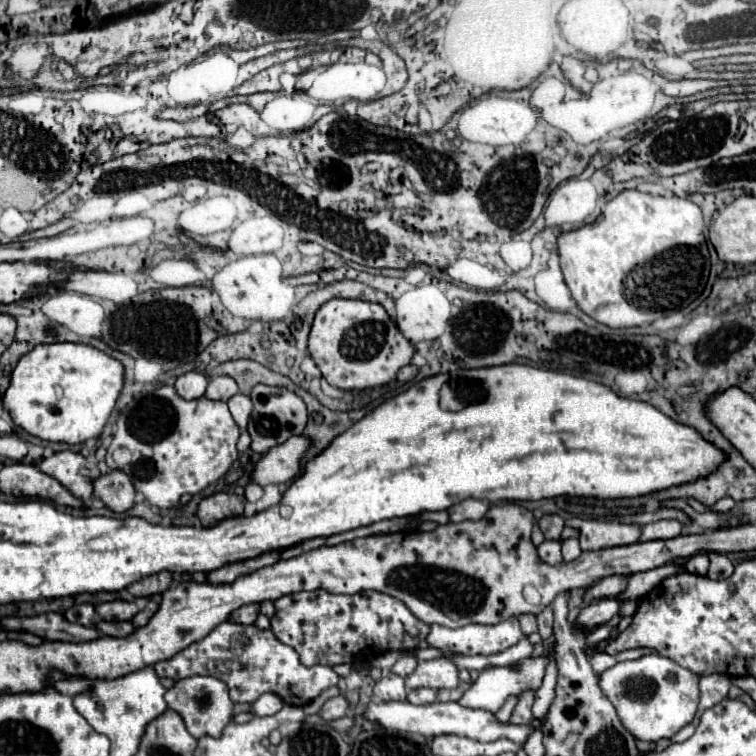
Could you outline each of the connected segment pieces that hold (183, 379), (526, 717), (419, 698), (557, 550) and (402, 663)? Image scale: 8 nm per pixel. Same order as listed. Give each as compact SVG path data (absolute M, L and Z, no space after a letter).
M185 372L177 378L175 382L175 390L181 398L185 400L195 400L195 398L201 398L205 394L205 388L207 388L207 382L209 378L203 374L203 372Z
M523 694L523 698L519 700L519 704L515 706L513 714L511 714L511 720L509 724L515 724L515 726L521 726L521 724L527 724L531 720L531 706L533 706L533 694Z
M419 688L419 690L411 690L407 694L407 700L411 704L433 704L437 700L437 692L431 688Z
M545 540L541 546L537 546L537 556L545 564L561 564L561 544Z
M401 656L393 666L391 666L391 672L397 674L397 676L409 676L417 666L417 658L415 656Z

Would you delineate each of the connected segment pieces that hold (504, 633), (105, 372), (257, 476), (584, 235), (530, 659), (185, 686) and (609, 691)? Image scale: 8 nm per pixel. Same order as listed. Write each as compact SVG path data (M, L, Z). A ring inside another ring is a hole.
M507 618L495 626L469 624L463 628L445 628L439 624L431 626L427 642L443 652L459 654L495 654L517 644L521 640L521 628L517 618Z
M43 344L17 362L3 406L17 426L41 440L83 444L103 432L123 388L123 378L123 364L91 344Z
M291 436L287 442L273 446L261 456L251 472L251 482L259 486L289 482L299 474L299 460L309 448L309 440L303 436Z
M623 190L607 202L601 216L583 228L563 232L557 240L565 282L577 306L609 328L651 324L671 310L689 306L701 296L709 278L709 250L705 242L701 208L679 196L651 196L639 190Z
M543 654L543 656L527 656L519 662L513 662L509 666L495 666L495 668L487 668L479 674L479 678L469 686L469 690L461 696L459 704L461 706L467 706L467 708L479 708L479 710L485 710L485 712L491 712L495 714L505 702L509 696L521 696L525 690L533 690L537 692L541 688L541 682L543 682L543 676L545 676L545 668L549 666L549 656Z
M191 676L191 678L179 680L171 690L167 690L165 698L169 708L173 708L185 720L187 732L193 738L201 738L201 736L219 738L223 728L231 722L231 716L233 716L233 702L229 698L229 690L225 682L219 682L217 678L211 678L211 676Z
M659 654L617 662L599 674L599 688L615 706L623 726L637 740L647 742L657 742L677 734L695 718L699 704L699 676Z

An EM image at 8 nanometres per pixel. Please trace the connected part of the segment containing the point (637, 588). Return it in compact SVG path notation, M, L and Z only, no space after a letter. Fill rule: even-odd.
M665 564L665 566L655 568L655 570L633 574L631 582L627 584L629 588L623 590L623 594L619 594L617 598L621 598L621 600L641 600L651 588L655 588L661 580L665 580L667 576L673 576L675 572L677 572L675 564Z

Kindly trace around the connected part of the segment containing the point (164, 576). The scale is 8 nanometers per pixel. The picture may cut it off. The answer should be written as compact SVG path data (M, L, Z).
M165 570L165 572L159 572L159 574L147 576L139 582L133 582L127 590L135 598L149 598L153 594L163 594L169 586L171 586L171 574L167 574L167 570Z

